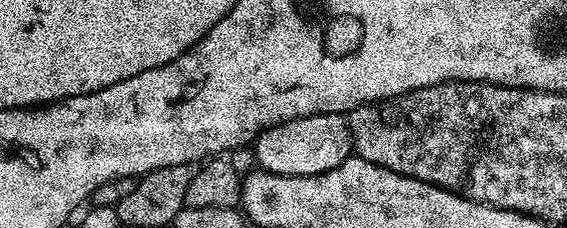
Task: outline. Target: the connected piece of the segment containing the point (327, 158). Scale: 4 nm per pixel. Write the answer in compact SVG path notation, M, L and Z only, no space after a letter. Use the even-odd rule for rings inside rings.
M312 114L296 118L290 122L280 122L278 126L272 126L257 135L255 147L257 146L256 165L262 170L272 174L286 174L287 176L315 176L327 172L331 168L339 168L343 160L347 160L354 153L353 137L349 131L349 123L343 114Z

